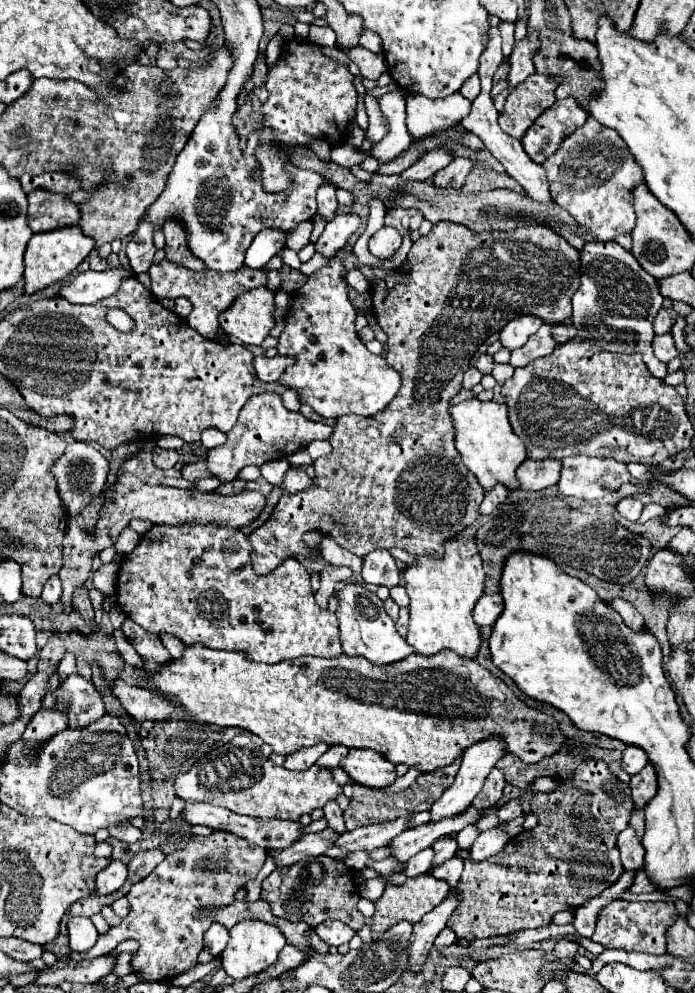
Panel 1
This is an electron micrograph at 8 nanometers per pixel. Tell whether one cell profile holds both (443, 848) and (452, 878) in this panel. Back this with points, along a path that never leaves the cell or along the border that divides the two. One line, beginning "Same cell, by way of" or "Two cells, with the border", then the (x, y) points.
Two cells, with the border (431, 870), (438, 868), (440, 865), (446, 864), (446, 861), (449, 861), (450, 859), (452, 859), (452, 857), (457, 856)

